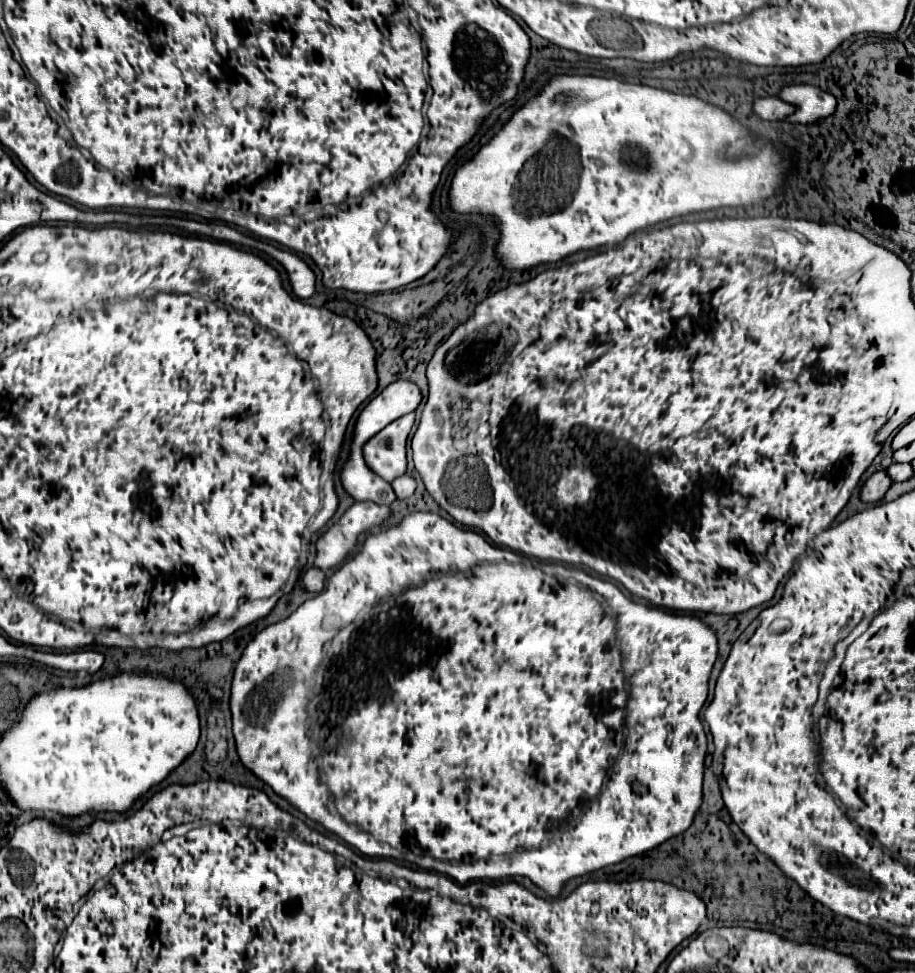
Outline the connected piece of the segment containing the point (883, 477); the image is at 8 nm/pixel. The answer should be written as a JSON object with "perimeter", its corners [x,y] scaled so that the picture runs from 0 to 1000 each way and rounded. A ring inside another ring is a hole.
{"perimeter":[[[967,483],[956,485],[956,487],[943,497],[943,502],[941,502],[941,514],[945,514],[945,516],[961,516],[961,514],[967,510],[967,506],[972,504],[974,497],[976,497],[976,495],[974,495],[974,491],[972,491],[972,487],[969,487]]]}

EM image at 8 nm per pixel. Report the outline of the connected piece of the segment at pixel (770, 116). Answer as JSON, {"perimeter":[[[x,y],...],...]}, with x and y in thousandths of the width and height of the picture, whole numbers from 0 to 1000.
{"perimeter":[[[834,100],[825,103],[823,115],[825,115],[827,119],[832,119],[834,123],[850,124],[858,123],[860,119],[864,119],[867,111],[864,111],[860,105],[856,105],[854,101]]]}

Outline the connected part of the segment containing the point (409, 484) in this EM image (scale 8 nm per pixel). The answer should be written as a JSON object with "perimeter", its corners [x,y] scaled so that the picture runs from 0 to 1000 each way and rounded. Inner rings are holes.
{"perimeter":[[[445,487],[436,489],[434,493],[430,493],[427,499],[430,499],[430,504],[432,504],[436,514],[443,514],[443,512],[447,512],[454,506],[454,493],[449,489],[445,489]]]}

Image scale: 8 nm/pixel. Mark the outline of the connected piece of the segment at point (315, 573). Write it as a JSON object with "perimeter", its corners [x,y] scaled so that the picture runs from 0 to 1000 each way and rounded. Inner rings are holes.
{"perimeter":[[[338,584],[336,588],[333,588],[333,592],[331,592],[331,598],[333,598],[333,604],[338,606],[338,608],[351,608],[353,606],[353,602],[355,602],[355,586],[351,586],[351,584]]]}

